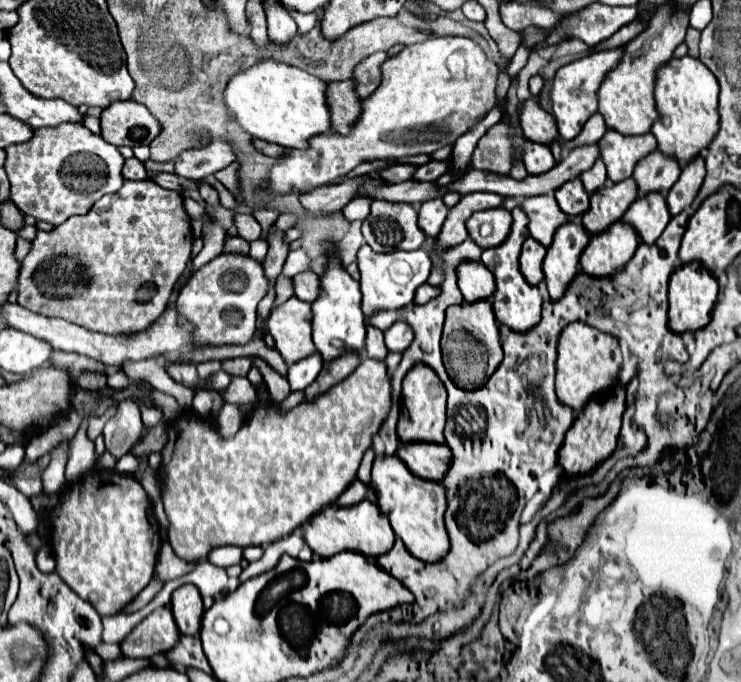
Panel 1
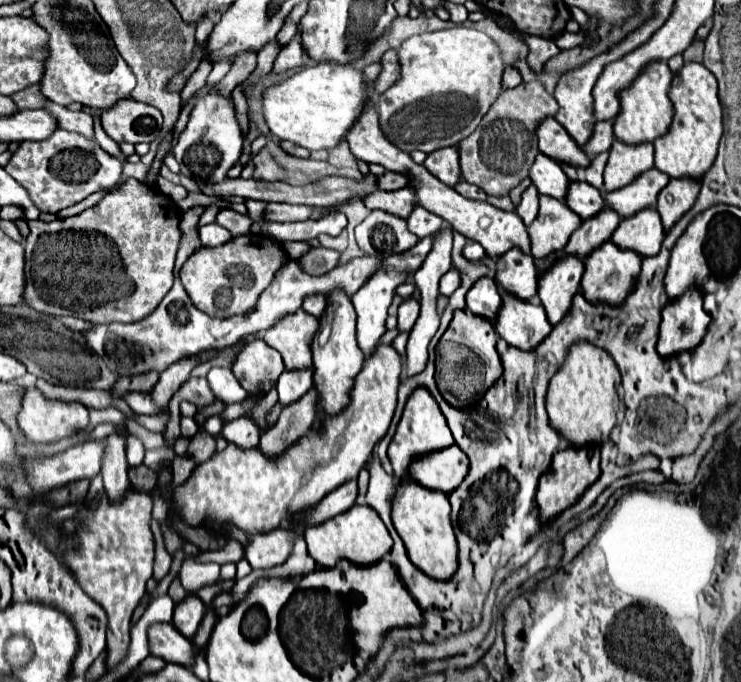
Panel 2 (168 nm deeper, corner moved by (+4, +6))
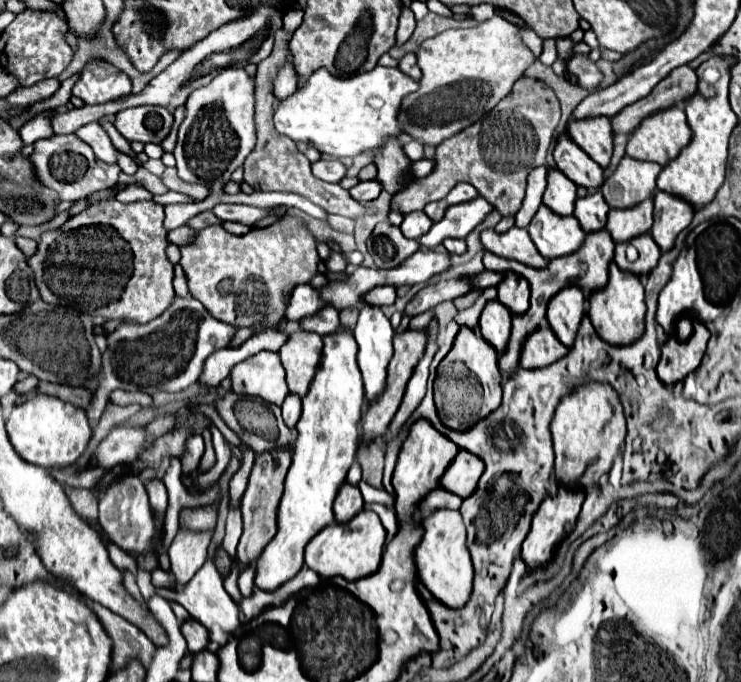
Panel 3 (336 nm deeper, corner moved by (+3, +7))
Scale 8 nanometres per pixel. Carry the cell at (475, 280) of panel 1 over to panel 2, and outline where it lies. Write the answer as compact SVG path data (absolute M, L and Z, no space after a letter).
M480 278L468 292L466 306L472 314L496 322L498 310L502 306L502 296L498 292L496 282L492 278Z

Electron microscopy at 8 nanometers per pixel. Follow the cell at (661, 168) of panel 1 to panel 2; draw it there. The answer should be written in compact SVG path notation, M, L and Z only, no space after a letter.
M652 168L652 172L644 172L636 184L628 184L628 188L606 194L606 206L614 210L622 220L626 220L644 208L656 206L656 196L668 184L668 180L668 176Z

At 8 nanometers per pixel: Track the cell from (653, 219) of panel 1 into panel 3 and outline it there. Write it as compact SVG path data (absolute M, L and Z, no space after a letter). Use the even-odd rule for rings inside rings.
M645 233L645 235L637 235L637 239L631 239L629 243L617 243L615 245L615 257L613 257L613 261L623 271L631 271L631 273L643 277L643 275L647 275L657 265L659 257L661 257L661 249L657 249L657 243L655 243L653 235ZM629 245L637 247L637 251L639 251L637 261L629 261L627 259L625 251L627 251Z

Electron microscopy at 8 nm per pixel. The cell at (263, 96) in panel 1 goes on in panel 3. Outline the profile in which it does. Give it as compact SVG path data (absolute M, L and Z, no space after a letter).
M321 67L293 95L279 101L273 115L275 129L331 157L353 157L361 151L375 151L387 137L399 135L397 111L401 99L413 91L417 91L417 81L399 69L375 67L361 75L335 77Z

